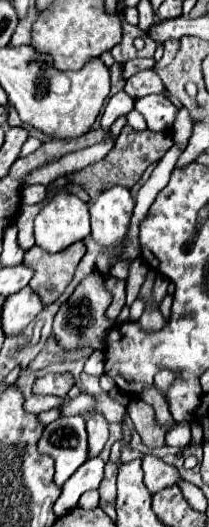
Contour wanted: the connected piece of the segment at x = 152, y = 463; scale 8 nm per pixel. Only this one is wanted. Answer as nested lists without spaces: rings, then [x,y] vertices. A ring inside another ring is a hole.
[[[143,456],[143,470],[145,470],[145,486],[151,494],[159,492],[169,484],[179,482],[179,472],[175,466],[165,464],[155,456]]]

